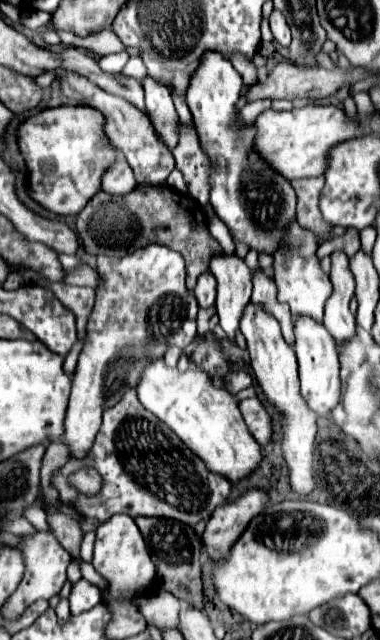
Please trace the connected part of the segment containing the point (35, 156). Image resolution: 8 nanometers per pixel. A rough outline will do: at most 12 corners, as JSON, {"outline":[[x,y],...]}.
{"outline":[[88,106],[18,126],[30,198],[76,216],[116,160]]}

